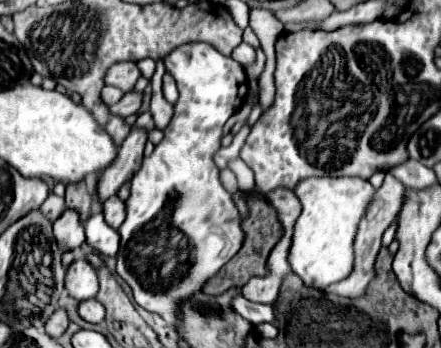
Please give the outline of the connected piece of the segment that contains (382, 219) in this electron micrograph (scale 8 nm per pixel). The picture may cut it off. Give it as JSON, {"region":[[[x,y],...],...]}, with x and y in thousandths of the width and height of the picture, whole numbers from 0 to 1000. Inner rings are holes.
{"region":[[[887,497],[873,503],[868,532],[850,549],[846,578],[828,612],[828,624],[814,641],[814,664],[805,681],[805,773],[796,779],[796,790],[782,807],[769,807],[764,819],[746,825],[746,842],[764,842],[773,853],[791,853],[791,859],[810,859],[810,853],[828,853],[837,813],[846,807],[846,784],[850,784],[850,739],[864,716],[864,675],[868,664],[887,647],[887,635],[905,618],[914,572],[918,572],[918,549],[923,537],[909,532],[909,520],[900,520]]]}

